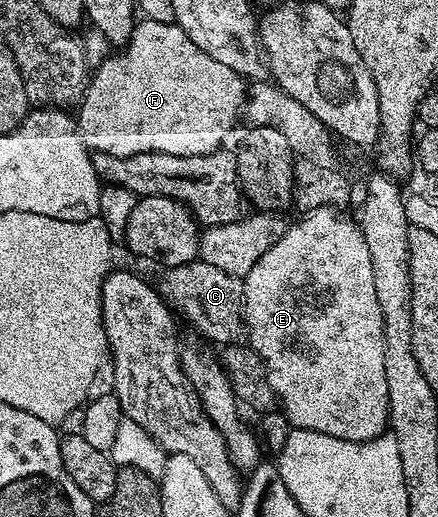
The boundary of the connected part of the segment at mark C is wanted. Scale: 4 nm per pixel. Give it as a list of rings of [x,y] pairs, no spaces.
[[[195,259],[188,264],[169,266],[158,283],[163,300],[173,310],[194,325],[198,333],[203,333],[210,341],[215,341],[218,347],[225,347],[241,342],[244,337],[243,322],[243,280],[217,269],[201,259]]]

